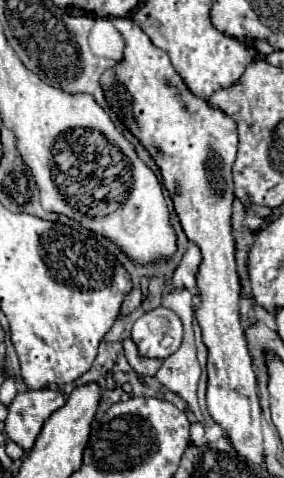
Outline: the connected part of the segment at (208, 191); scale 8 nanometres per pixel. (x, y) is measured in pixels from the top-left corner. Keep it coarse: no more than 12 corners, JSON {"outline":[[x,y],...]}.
{"outline":[[111,18],[99,84],[199,246],[207,408],[263,462],[231,232],[235,120]]}

